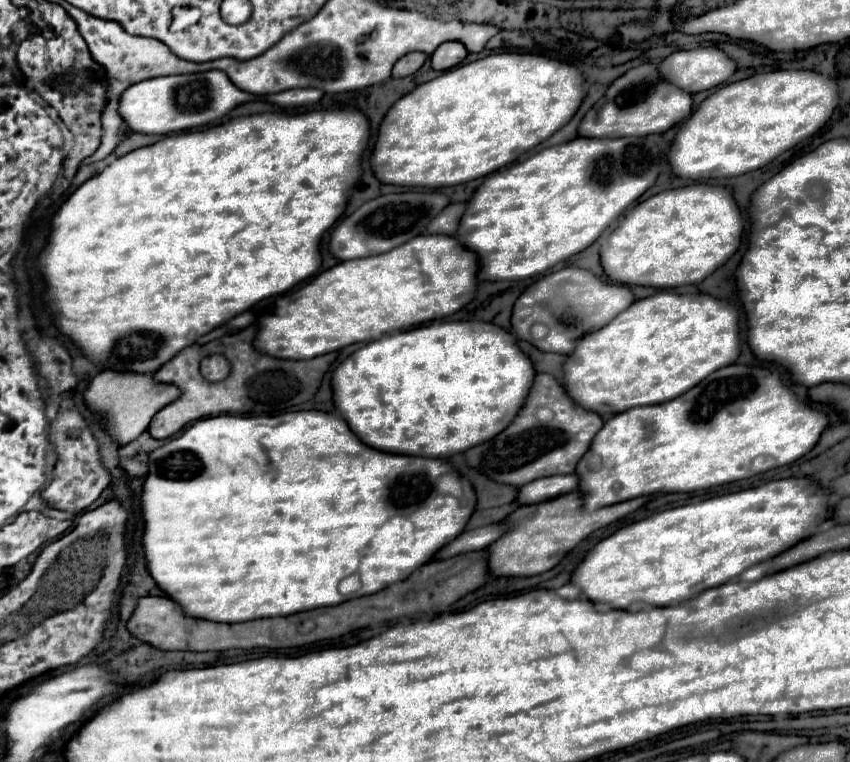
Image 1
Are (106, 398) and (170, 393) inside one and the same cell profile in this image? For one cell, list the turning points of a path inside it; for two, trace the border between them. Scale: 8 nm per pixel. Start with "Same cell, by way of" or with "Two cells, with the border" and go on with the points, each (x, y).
Same cell, by way of (137, 401)

